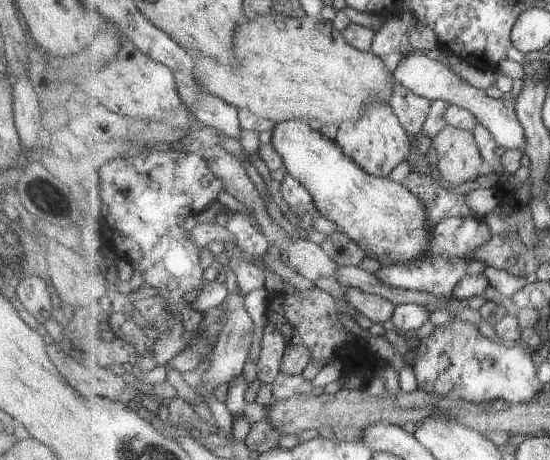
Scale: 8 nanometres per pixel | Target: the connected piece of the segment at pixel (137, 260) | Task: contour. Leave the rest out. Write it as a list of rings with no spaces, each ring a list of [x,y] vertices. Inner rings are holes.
[[[182,147],[172,148],[145,148],[141,153],[130,155],[130,157],[118,157],[114,165],[104,166],[100,170],[100,179],[105,179],[105,185],[100,188],[101,206],[99,213],[101,219],[94,223],[94,229],[86,229],[86,237],[96,237],[102,251],[111,258],[130,259],[130,264],[140,272],[142,281],[148,284],[156,291],[154,297],[162,301],[168,301],[168,316],[177,316],[183,326],[182,330],[188,331],[192,335],[192,341],[172,358],[168,363],[168,369],[181,373],[188,371],[198,371],[198,364],[202,360],[212,359],[214,348],[209,346],[208,337],[204,333],[206,328],[200,328],[200,321],[204,319],[204,312],[197,311],[193,301],[182,301],[186,293],[195,291],[199,292],[208,280],[205,279],[204,269],[200,265],[200,247],[192,235],[188,235],[186,229],[182,229],[184,218],[190,215],[195,216],[197,211],[208,209],[212,203],[218,201],[220,192],[227,191],[227,184],[222,177],[216,177],[212,173],[212,167],[208,159],[200,153],[191,153],[185,151]]]

